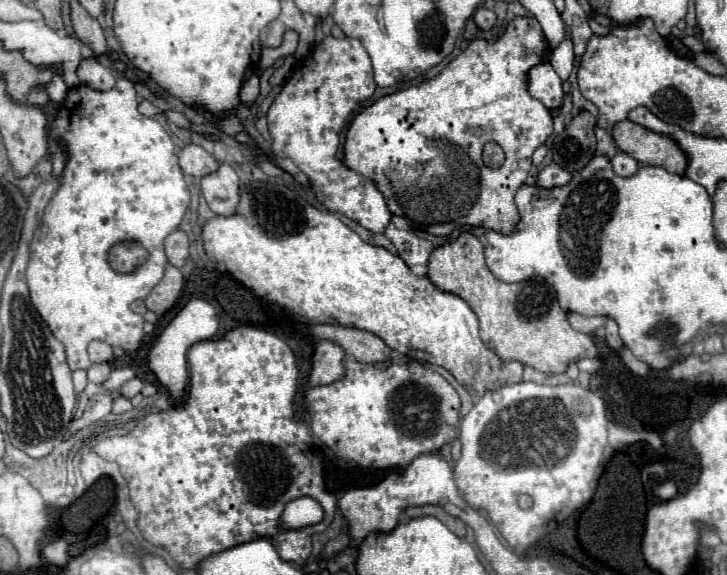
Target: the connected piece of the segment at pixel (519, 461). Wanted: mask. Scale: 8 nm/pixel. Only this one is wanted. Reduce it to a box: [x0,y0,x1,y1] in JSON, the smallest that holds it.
[453,382,607,552]

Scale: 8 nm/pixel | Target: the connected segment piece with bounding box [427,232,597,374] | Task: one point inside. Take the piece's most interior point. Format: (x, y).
(523, 322)

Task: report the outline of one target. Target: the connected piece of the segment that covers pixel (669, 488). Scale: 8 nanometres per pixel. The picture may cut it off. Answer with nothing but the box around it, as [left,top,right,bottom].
[655,480,677,500]

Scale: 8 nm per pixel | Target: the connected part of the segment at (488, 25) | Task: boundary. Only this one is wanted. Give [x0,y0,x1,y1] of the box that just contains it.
[473,8,497,30]

